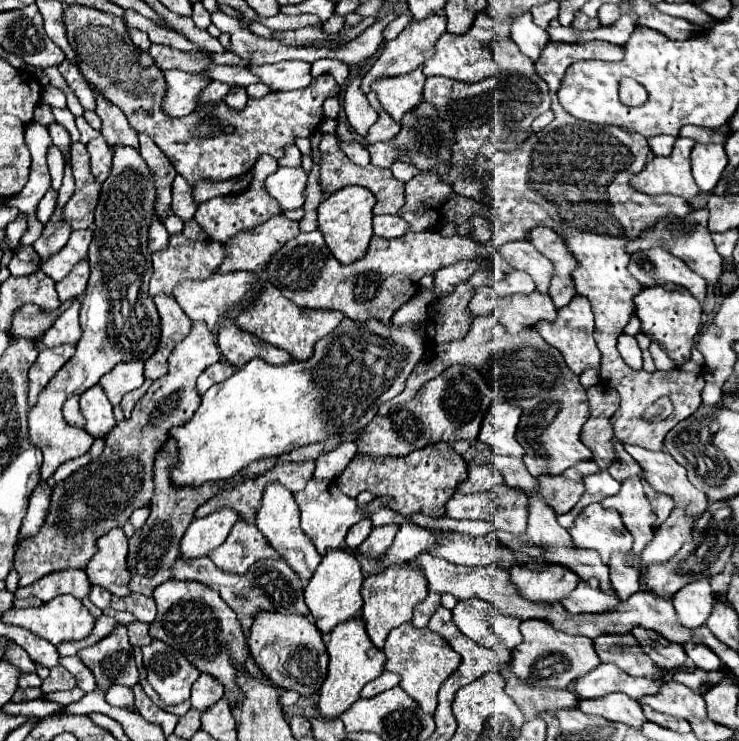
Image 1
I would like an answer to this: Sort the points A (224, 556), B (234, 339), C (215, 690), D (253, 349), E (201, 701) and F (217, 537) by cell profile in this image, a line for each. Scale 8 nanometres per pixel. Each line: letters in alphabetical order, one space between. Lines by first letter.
A
B D
C E
F

